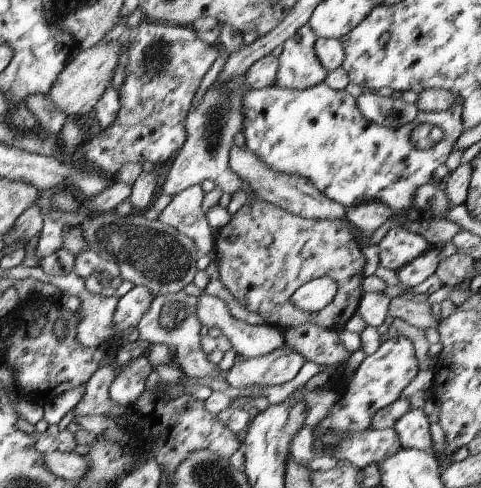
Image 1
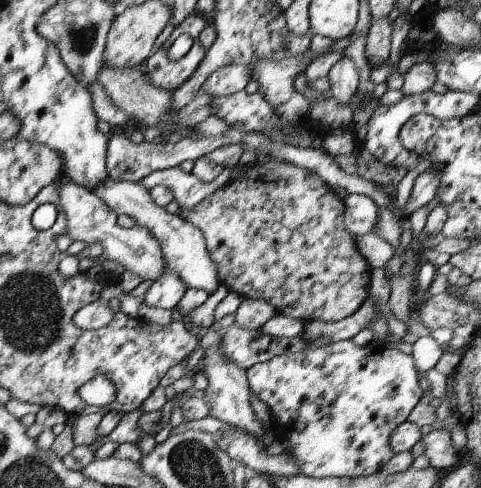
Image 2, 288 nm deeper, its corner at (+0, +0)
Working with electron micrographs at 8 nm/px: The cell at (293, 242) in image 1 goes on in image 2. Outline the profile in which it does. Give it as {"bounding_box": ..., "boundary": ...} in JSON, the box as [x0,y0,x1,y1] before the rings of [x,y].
{"bounding_box":[185,160,371,322],"boundary":[[[269,160],[269,164],[259,164],[259,166],[233,166],[229,168],[229,182],[225,186],[221,186],[219,190],[215,190],[213,194],[209,194],[207,198],[203,198],[199,204],[195,204],[193,210],[189,210],[185,214],[185,220],[189,220],[195,228],[199,228],[199,232],[203,232],[205,244],[207,244],[207,252],[211,256],[211,260],[217,264],[217,278],[219,284],[225,284],[229,288],[231,294],[239,294],[241,298],[247,300],[267,300],[275,312],[281,314],[283,308],[291,306],[293,308],[293,316],[301,318],[303,322],[339,322],[347,316],[351,316],[369,296],[369,280],[371,280],[371,268],[369,262],[359,254],[357,244],[355,244],[355,236],[347,232],[345,228],[345,220],[343,220],[343,212],[345,212],[345,202],[343,198],[339,198],[339,194],[335,190],[331,190],[317,174],[303,170],[295,164],[273,164],[273,160]]]}

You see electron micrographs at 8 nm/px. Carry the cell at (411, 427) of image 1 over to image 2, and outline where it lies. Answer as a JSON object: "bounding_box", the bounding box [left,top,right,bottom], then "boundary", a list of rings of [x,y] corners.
{"bounding_box":[421,430,465,472],"boundary":[[[435,430],[431,434],[427,434],[425,438],[421,438],[425,444],[425,456],[431,464],[431,468],[435,468],[437,472],[445,472],[447,468],[465,462],[465,458],[461,454],[457,454],[457,450],[453,448],[451,442],[451,434],[447,430]]]}

